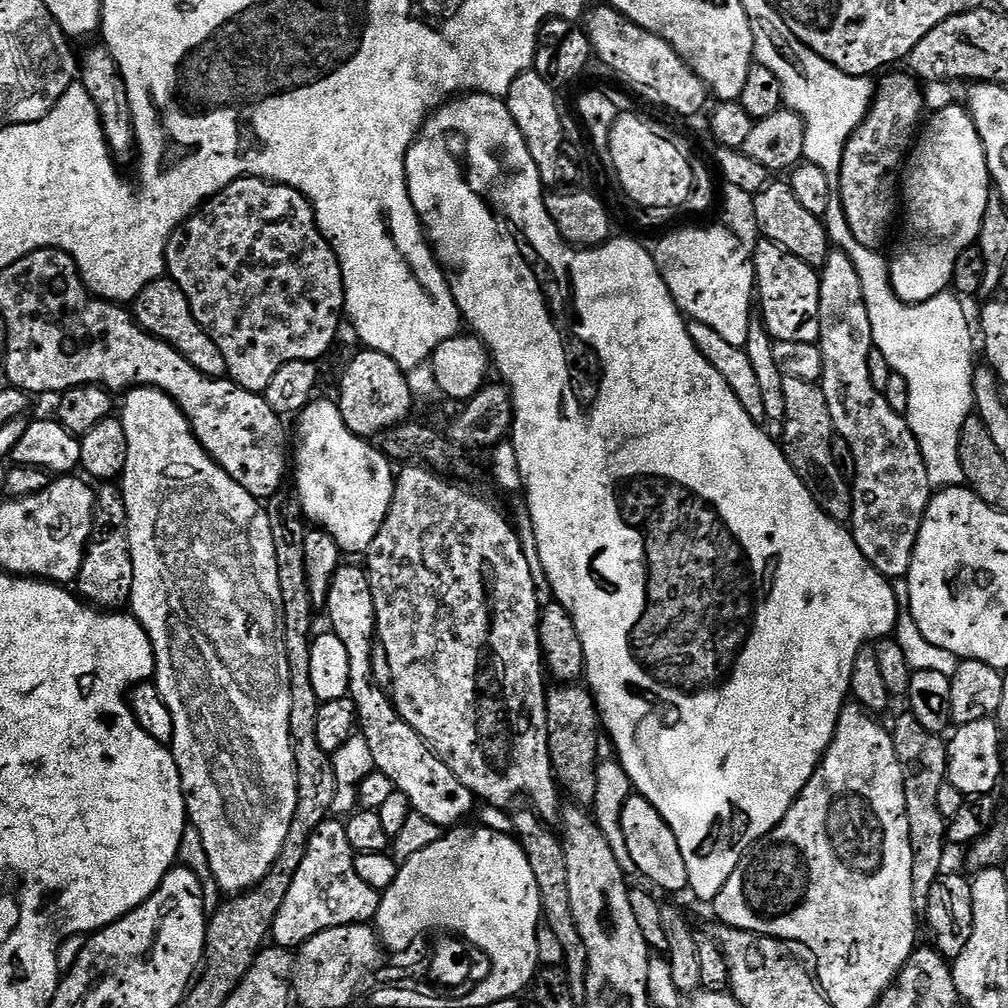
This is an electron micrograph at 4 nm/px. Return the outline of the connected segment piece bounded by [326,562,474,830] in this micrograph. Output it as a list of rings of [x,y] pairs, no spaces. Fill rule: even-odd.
[[[341,563],[340,569],[332,575],[326,605],[327,612],[328,620],[332,623],[331,635],[339,638],[342,646],[346,646],[346,662],[350,662],[347,695],[356,707],[358,732],[359,735],[364,736],[366,745],[370,746],[375,771],[384,774],[393,784],[395,791],[406,794],[406,798],[410,798],[413,812],[422,814],[422,818],[430,818],[430,822],[434,822],[442,830],[455,829],[461,822],[467,821],[464,819],[472,812],[474,797],[470,790],[466,790],[466,786],[462,786],[462,782],[458,778],[454,778],[454,770],[450,770],[450,766],[446,766],[446,762],[438,759],[430,750],[427,742],[399,716],[395,706],[392,705],[389,693],[374,680],[374,671],[371,670],[372,648],[377,639],[374,594],[370,590],[368,573],[361,565],[359,568],[356,564]]]

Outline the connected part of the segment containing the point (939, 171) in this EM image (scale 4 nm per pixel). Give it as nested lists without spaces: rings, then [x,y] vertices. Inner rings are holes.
[[[950,102],[944,108],[935,109],[931,115],[927,117],[918,139],[913,143],[910,151],[907,153],[906,163],[902,169],[902,224],[904,220],[904,233],[900,236],[900,245],[897,246],[896,253],[890,256],[888,266],[888,273],[890,274],[890,282],[892,283],[894,294],[899,300],[907,304],[921,304],[938,294],[949,291],[952,283],[952,275],[954,274],[954,262],[958,262],[958,254],[962,254],[962,250],[973,247],[980,239],[982,214],[986,214],[988,193],[990,191],[988,163],[986,162],[986,154],[982,146],[982,138],[974,126],[972,115],[968,112],[967,107],[963,103],[956,104],[956,102]]]

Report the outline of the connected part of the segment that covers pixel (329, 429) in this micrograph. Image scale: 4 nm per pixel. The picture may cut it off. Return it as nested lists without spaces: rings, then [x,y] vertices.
[[[313,399],[305,406],[295,421],[294,492],[305,517],[330,533],[334,542],[338,542],[341,553],[364,554],[390,510],[396,489],[394,464],[375,443],[355,436],[348,429],[346,422],[342,422],[340,406],[335,399],[320,399]]]

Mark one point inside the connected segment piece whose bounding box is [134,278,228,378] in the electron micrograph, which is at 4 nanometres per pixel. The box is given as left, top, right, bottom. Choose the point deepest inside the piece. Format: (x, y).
(161, 308)

